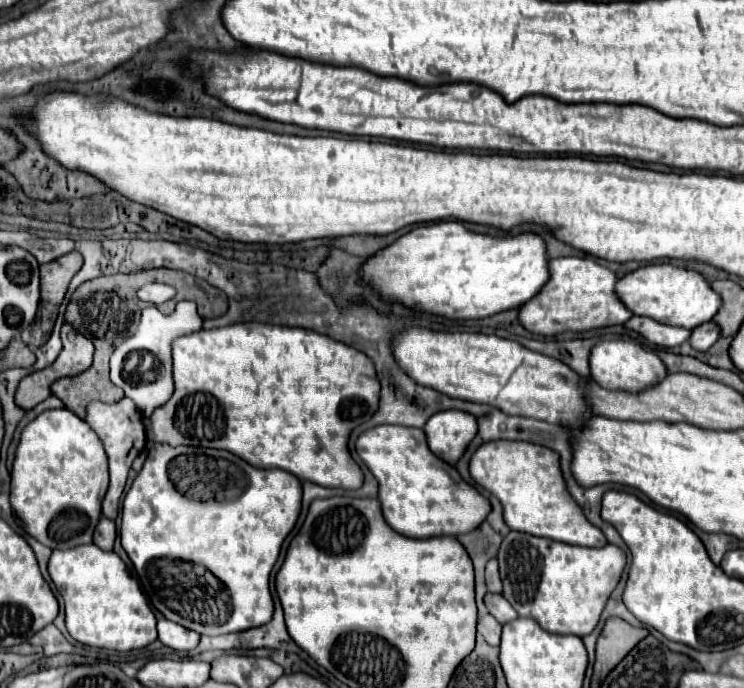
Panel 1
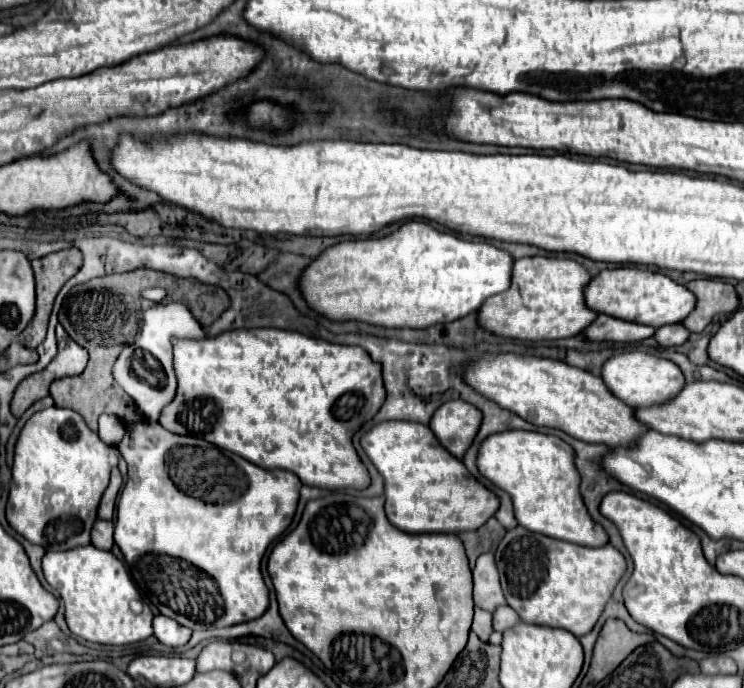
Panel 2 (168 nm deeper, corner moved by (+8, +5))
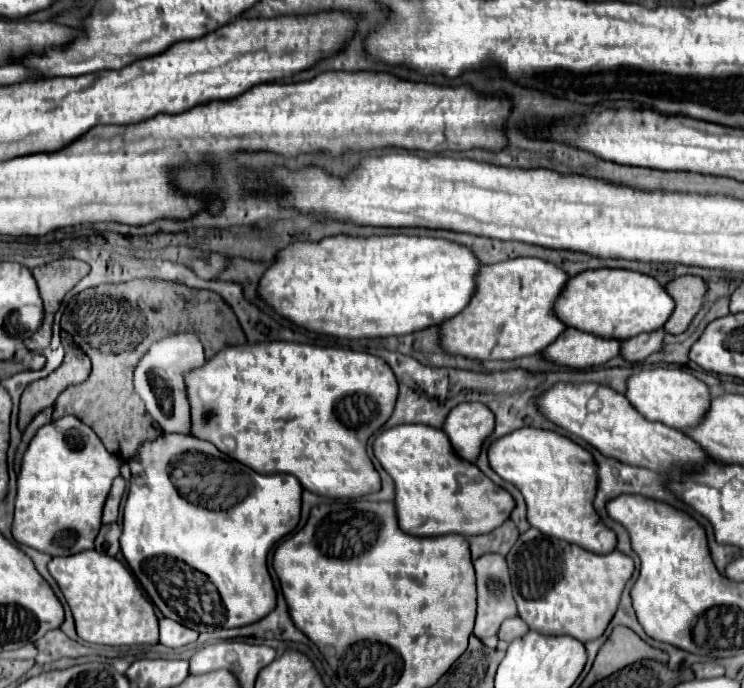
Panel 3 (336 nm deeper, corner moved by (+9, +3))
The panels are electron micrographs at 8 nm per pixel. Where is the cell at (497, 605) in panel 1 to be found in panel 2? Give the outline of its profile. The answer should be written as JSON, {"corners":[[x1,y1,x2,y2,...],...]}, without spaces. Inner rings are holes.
{"corners":[[499,606,493,614,493,628,497,632,505,632,509,630,511,626,515,626,519,622,519,616,515,610,511,610,509,606]]}

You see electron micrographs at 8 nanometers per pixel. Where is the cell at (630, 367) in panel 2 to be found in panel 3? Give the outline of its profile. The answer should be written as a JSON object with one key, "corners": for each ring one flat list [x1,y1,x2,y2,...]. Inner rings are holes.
{"corners":[[648,368,632,374,626,380,624,396,644,418,662,422,676,430,694,426,696,420,700,420,704,410,708,410,710,406,708,386,698,378,694,378,690,372,674,368]]}

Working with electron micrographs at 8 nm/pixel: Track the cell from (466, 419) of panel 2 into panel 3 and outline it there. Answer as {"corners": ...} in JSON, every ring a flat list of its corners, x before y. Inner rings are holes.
{"corners":[[464,402,452,408,442,430,460,458,476,462,484,438,494,430,494,414,480,402]]}

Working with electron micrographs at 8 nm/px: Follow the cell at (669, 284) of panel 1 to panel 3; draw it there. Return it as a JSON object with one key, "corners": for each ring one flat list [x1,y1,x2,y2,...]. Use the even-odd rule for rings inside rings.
{"corners":[[586,270,568,280,562,296,556,302,556,314,568,326,582,328,608,338,632,338,642,332,662,328,674,312,674,300,666,288,652,276,632,270]]}

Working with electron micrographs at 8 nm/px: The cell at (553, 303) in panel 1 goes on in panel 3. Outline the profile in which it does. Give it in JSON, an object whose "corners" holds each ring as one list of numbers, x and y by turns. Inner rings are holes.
{"corners":[[514,258,484,266,478,276,478,288,472,302,452,320,446,320,442,324,442,346,450,354,462,354,478,360,514,360,520,356,542,352,544,348,548,348,548,344,552,344,552,340,556,340,568,328,556,316,554,308,556,300,566,288,568,278,570,276,560,266,540,258]]}

